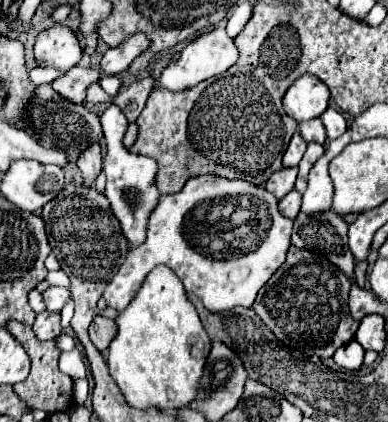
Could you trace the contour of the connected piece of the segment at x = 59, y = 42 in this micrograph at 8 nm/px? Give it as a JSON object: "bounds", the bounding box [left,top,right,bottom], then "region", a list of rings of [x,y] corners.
{"bounds":[35,24,81,72],"region":[[[53,24],[37,36],[35,58],[39,64],[55,66],[61,72],[67,72],[81,60],[81,54],[77,34],[69,26]]]}

